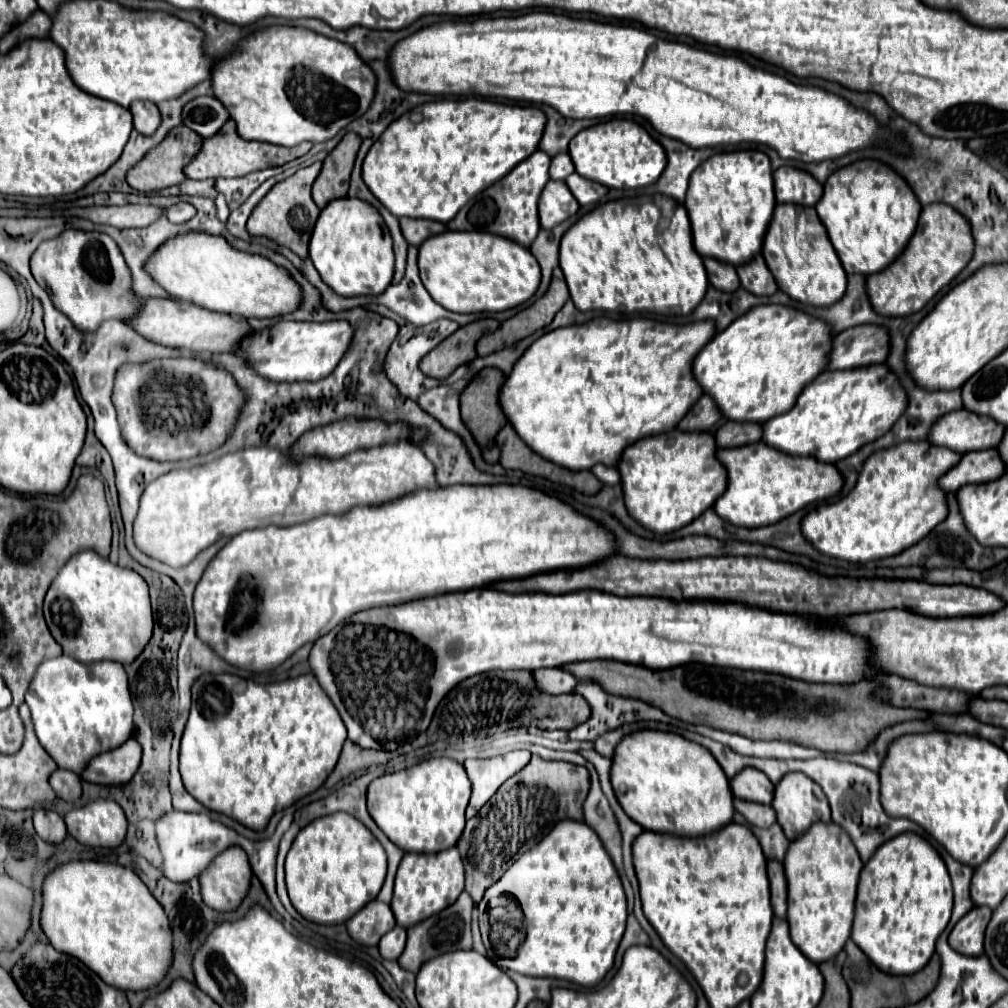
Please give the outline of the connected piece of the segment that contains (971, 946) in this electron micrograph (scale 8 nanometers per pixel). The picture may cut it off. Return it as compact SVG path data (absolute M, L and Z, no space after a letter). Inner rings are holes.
M973 907L953 927L949 935L949 945L961 955L969 955L969 957L983 955L983 935L989 919L991 919L989 907Z

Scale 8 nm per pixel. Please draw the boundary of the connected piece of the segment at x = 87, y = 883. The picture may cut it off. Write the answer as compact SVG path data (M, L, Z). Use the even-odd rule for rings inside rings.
M71 861L57 867L43 883L41 925L57 951L77 957L107 985L121 991L147 991L159 985L169 973L169 965L173 965L173 933L169 917L165 917L159 901L129 867L99 861Z

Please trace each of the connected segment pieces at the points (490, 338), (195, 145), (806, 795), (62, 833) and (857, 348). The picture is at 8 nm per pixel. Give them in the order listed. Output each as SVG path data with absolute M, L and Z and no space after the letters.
M557 267L553 271L551 285L549 285L547 293L541 299L537 299L531 307L519 311L511 319L503 321L503 325L495 333L485 335L477 343L479 357L487 357L495 351L511 347L519 339L533 335L537 329L543 329L545 325L549 325L553 321L555 313L565 305L567 299L569 299L569 289L567 289L567 283L563 279L561 269Z
M185 125L173 127L159 145L147 151L145 157L127 171L127 183L141 193L151 193L151 191L159 191L169 185L179 185L185 179L183 167L197 155L199 149L201 149L201 137L197 133L193 133Z
M787 773L777 785L775 785L775 793L773 793L773 805L771 805L777 813L777 823L783 827L785 835L793 841L799 835L803 835L811 823L815 821L829 821L831 819L831 811L829 811L829 803L827 797L823 793L823 789L811 781L809 777L805 777L803 773Z
M37 809L33 813L33 823L37 829L37 835L47 841L47 843L63 843L67 837L67 829L65 829L65 821L55 813L55 811L45 811L45 809Z
M857 325L835 337L829 369L855 369L885 363L889 349L889 331L885 327Z

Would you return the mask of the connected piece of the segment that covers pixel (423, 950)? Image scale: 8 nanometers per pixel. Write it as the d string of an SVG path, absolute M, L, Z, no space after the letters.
M461 893L461 897L447 909L443 909L441 913L429 917L427 921L421 921L413 927L407 929L407 947L405 953L399 957L399 965L405 971L417 973L421 969L421 965L433 957L439 957L443 953L449 951L457 951L457 949L471 949L473 939L471 939L471 913L473 913L473 899L469 893Z

